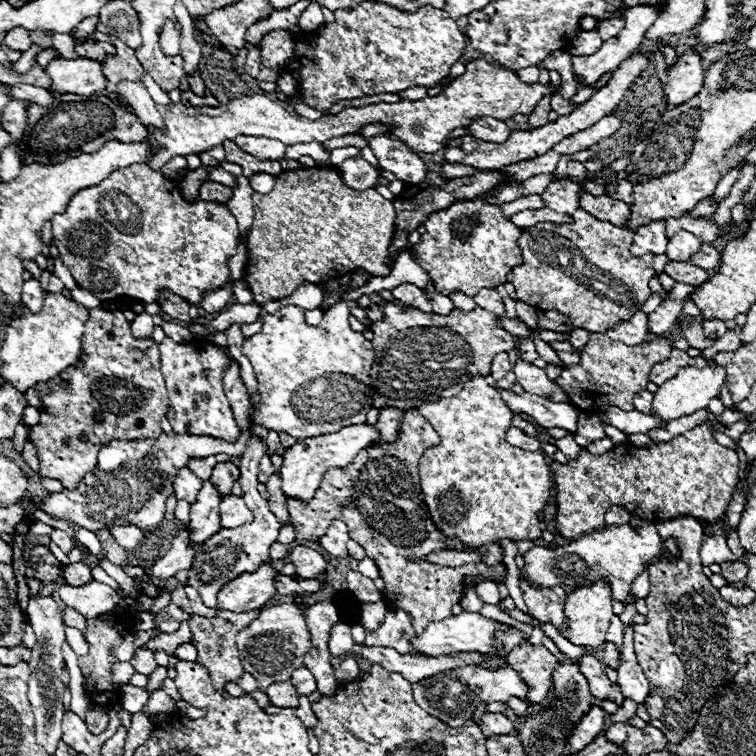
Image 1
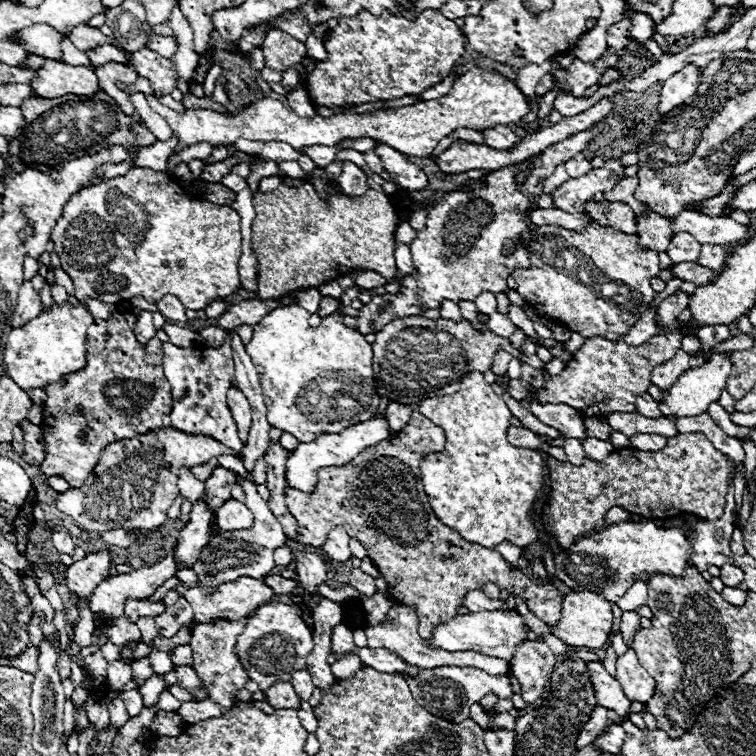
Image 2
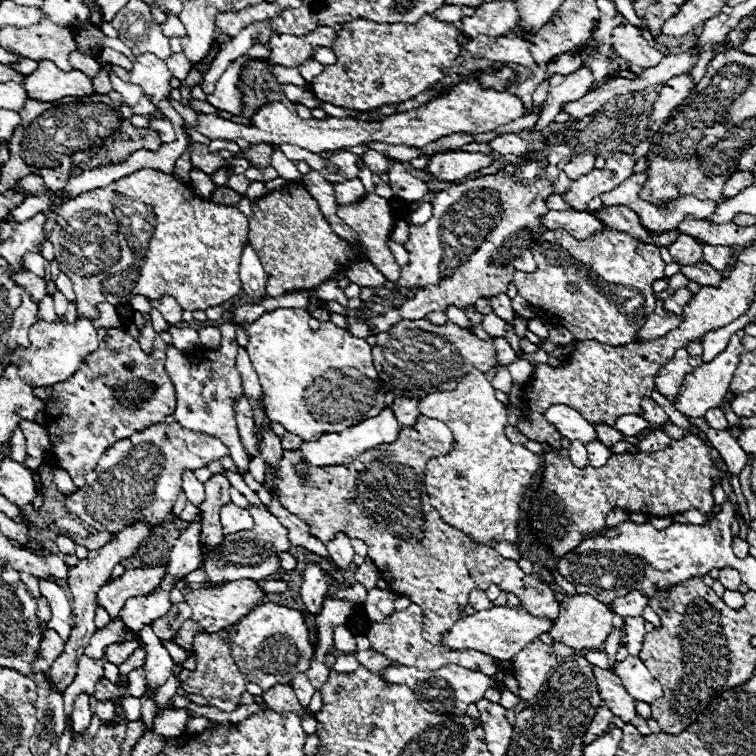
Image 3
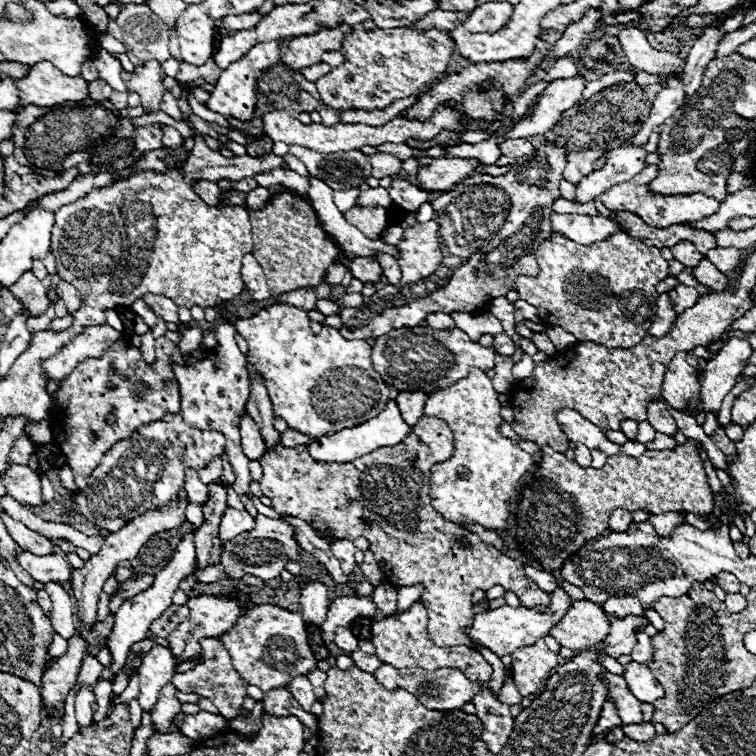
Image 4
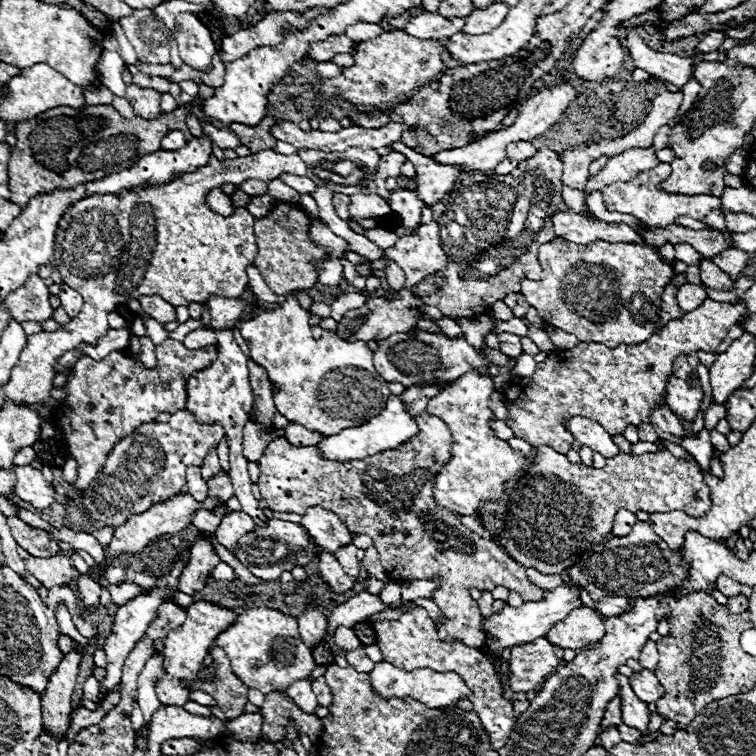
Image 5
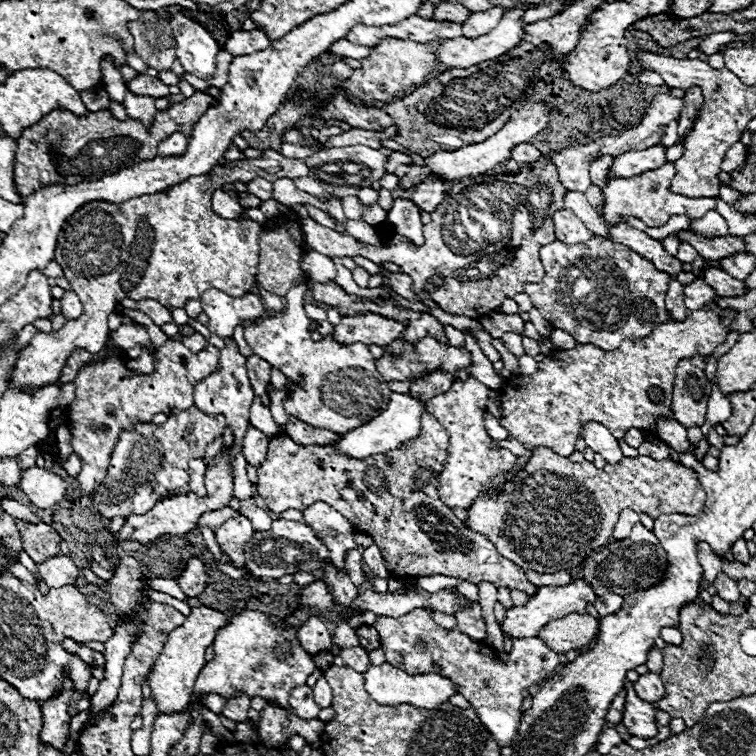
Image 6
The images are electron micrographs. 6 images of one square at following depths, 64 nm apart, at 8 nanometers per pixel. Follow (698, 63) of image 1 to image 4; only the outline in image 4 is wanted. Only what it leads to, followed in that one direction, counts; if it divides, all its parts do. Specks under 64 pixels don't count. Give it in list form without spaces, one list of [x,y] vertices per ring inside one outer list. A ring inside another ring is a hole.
[[[670,78],[666,82],[664,90],[656,96],[656,100],[652,104],[652,110],[650,110],[650,116],[644,122],[644,126],[638,130],[638,134],[632,138],[632,144],[634,146],[644,144],[648,140],[648,136],[656,130],[656,126],[664,124],[664,120],[670,118],[682,106],[684,98],[686,98],[686,92],[684,92],[682,78]]]

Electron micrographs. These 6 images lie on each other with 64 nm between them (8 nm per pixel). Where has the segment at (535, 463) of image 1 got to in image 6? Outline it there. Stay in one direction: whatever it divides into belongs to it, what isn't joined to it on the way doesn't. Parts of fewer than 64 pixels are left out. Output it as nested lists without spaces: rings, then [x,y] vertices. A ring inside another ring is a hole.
[[[468,376],[466,380],[456,378],[456,382],[450,386],[448,392],[430,398],[426,404],[426,412],[436,416],[436,420],[446,428],[450,436],[448,458],[444,470],[440,472],[440,482],[438,482],[438,498],[448,508],[470,510],[470,506],[478,496],[494,488],[494,480],[498,476],[512,472],[518,464],[518,456],[514,456],[510,450],[492,446],[492,438],[484,428],[488,394],[490,388],[486,384]]]

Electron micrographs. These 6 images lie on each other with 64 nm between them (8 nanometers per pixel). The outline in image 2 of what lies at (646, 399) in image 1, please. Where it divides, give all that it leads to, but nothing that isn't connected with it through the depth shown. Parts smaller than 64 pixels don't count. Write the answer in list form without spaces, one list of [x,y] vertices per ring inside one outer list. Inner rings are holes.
[[[642,394],[642,396],[636,398],[636,410],[638,410],[642,416],[648,416],[648,418],[658,418],[658,416],[662,416],[662,412],[658,410],[656,400],[654,400],[650,394]]]

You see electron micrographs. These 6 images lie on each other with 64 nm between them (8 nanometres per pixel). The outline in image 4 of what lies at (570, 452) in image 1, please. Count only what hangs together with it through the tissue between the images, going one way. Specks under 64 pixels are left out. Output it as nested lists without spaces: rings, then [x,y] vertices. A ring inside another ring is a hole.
[[[576,444],[576,448],[574,448],[574,460],[576,460],[582,468],[588,468],[590,462],[592,462],[590,450],[588,450],[584,444]]]

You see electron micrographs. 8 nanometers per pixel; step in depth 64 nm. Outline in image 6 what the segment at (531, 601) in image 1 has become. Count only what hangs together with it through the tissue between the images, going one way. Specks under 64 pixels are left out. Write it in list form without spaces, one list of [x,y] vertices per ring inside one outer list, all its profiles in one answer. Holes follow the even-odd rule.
[[[424,412],[420,418],[420,436],[400,444],[396,450],[370,456],[366,460],[348,458],[344,454],[334,452],[330,446],[298,446],[288,436],[276,436],[268,444],[266,460],[258,468],[258,494],[266,502],[272,512],[284,510],[300,510],[304,512],[314,502],[326,502],[336,512],[340,512],[358,532],[366,532],[372,536],[374,544],[380,548],[382,558],[386,560],[386,568],[392,576],[430,576],[430,574],[444,574],[458,580],[466,580],[470,584],[492,582],[497,588],[506,587],[516,589],[528,596],[536,596],[538,588],[528,582],[522,568],[518,568],[512,560],[504,558],[496,546],[484,538],[482,534],[472,532],[466,524],[462,524],[450,508],[446,508],[438,500],[438,474],[444,468],[448,458],[448,432],[438,424],[438,420]],[[468,600],[466,608],[454,612],[454,618],[458,622],[456,622],[453,630],[456,630],[456,632],[466,632],[474,642],[484,642],[487,637],[486,624],[482,614],[480,614],[480,610],[474,610],[474,602],[472,600]]]

